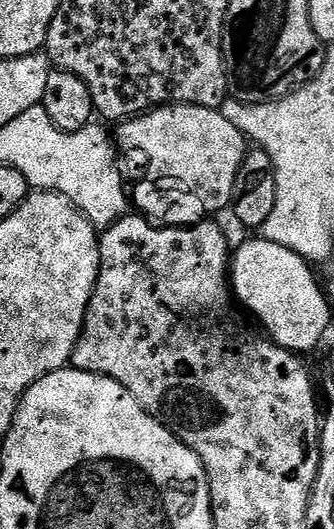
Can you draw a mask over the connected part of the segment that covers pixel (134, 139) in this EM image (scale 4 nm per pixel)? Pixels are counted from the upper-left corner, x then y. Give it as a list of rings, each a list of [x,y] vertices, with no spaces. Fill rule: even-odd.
[[[179,103],[176,105],[157,105],[146,111],[144,115],[137,115],[134,119],[125,120],[124,123],[116,128],[116,131],[115,141],[122,152],[125,150],[129,153],[141,153],[146,159],[144,162],[154,173],[159,173],[160,175],[181,176],[181,180],[186,179],[186,182],[189,182],[189,185],[194,187],[195,192],[200,196],[200,200],[205,202],[206,212],[213,213],[213,211],[221,211],[224,207],[226,210],[226,208],[232,204],[233,190],[235,189],[235,177],[239,173],[239,169],[243,165],[243,161],[247,154],[247,146],[245,147],[245,143],[247,144],[247,136],[245,136],[245,134],[239,129],[235,129],[235,125],[231,125],[231,122],[227,121],[227,117],[221,115],[220,110],[212,107],[188,107],[185,103]]]

